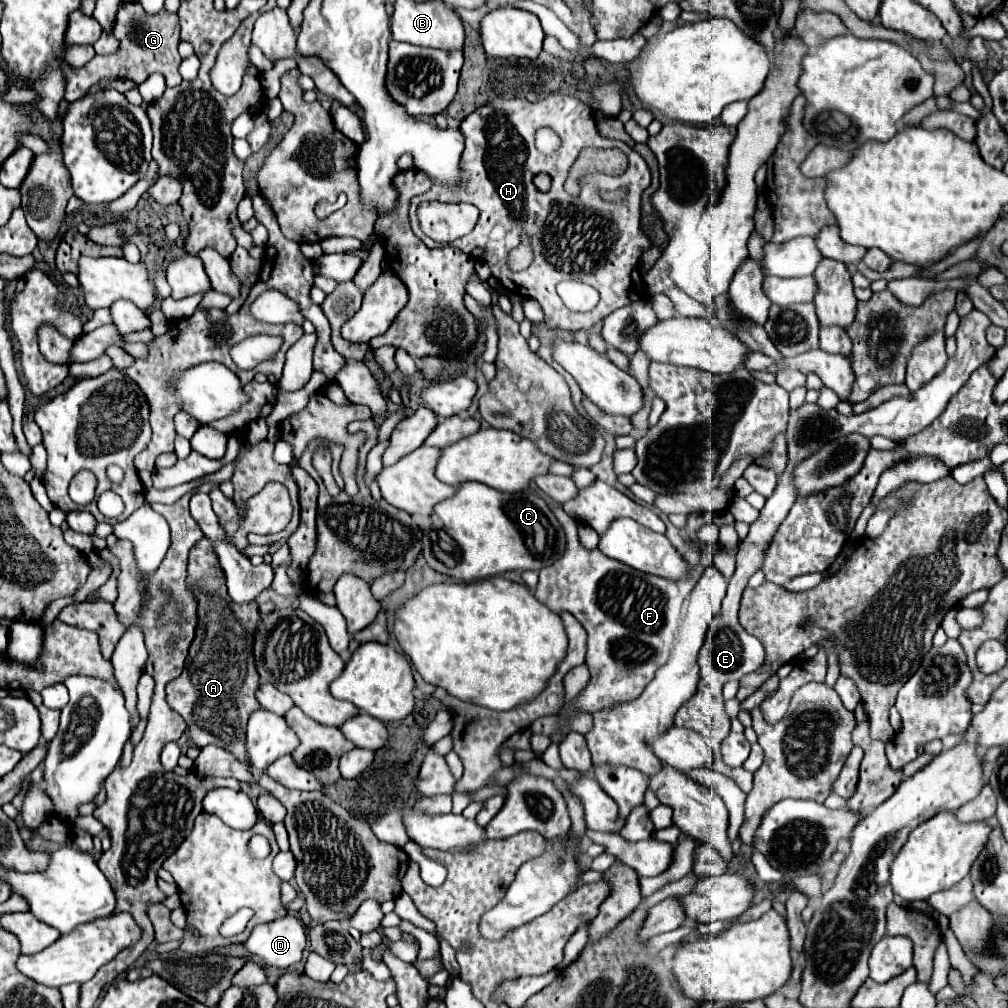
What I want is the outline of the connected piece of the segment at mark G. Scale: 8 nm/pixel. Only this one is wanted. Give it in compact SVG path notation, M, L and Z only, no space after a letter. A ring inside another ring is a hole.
M122 2L116 20L114 20L114 36L120 42L118 52L110 56L94 56L86 66L72 68L64 66L66 74L66 94L64 98L68 102L80 100L88 94L90 86L94 86L100 78L114 78L114 80L132 80L132 82L144 82L150 74L160 72L166 78L168 86L178 86L182 82L178 74L178 66L182 62L176 44L180 42L180 24L178 14L170 14L166 10L160 10L154 20L142 10L138 2Z

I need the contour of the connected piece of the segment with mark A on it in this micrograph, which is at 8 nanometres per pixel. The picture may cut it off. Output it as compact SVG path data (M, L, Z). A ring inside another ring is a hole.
M203 537L189 552L188 586L200 588L194 592L198 596L198 630L196 630L196 638L190 646L188 660L184 664L184 672L166 686L166 702L170 704L172 710L176 710L186 720L190 736L198 748L216 744L246 762L246 752L244 752L246 722L248 722L248 716L260 708L260 704L254 696L254 692L258 688L258 672L256 672L256 666L252 660L254 654L250 650L254 622L258 622L260 614L258 614L256 602L250 602L250 606L234 606L234 602L230 602L230 596L226 594L226 578L220 570L212 542L206 537Z

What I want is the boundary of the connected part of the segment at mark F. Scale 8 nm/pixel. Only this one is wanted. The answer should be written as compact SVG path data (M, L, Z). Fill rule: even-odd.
M550 504L554 516L564 528L566 534L566 550L560 560L556 560L552 566L546 566L540 570L540 582L536 588L536 598L546 604L554 612L570 612L588 632L588 652L586 652L586 664L590 670L590 684L582 694L574 700L574 708L584 712L598 712L604 708L610 708L618 702L628 702L638 698L646 684L654 678L656 670L668 662L674 632L680 622L682 614L682 602L692 592L694 586L690 586L690 574L682 580L666 580L652 574L644 574L640 570L632 570L630 566L606 558L600 550L588 552L578 542L578 522L570 518L560 504Z

